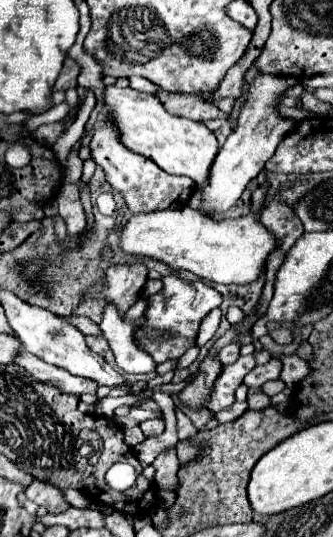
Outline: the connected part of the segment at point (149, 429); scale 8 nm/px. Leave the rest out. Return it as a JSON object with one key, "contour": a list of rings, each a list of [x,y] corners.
{"contour":[[[161,418],[145,420],[145,422],[139,424],[139,428],[143,430],[145,436],[159,436],[159,434],[163,434],[163,430],[165,430],[165,422],[163,422]]]}

